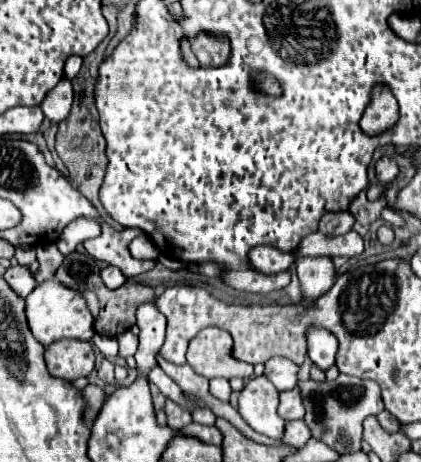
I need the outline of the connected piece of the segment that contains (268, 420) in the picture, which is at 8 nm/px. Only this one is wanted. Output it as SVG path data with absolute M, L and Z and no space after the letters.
M266 376L246 382L240 392L238 412L256 432L280 440L284 434L286 420L278 416L278 390Z

